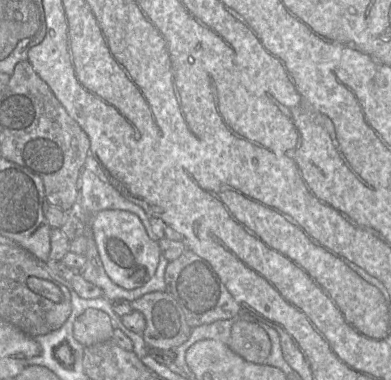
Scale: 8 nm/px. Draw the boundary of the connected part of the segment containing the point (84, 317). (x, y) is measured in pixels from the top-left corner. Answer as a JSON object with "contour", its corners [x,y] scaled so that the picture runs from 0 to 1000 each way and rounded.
{"contour":[[[228,811],[187,853],[187,884],[215,913],[284,895],[292,861],[276,826]]]}

